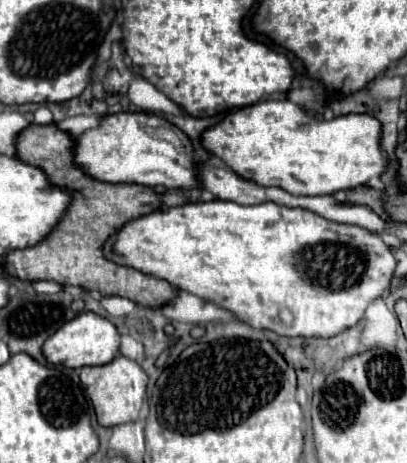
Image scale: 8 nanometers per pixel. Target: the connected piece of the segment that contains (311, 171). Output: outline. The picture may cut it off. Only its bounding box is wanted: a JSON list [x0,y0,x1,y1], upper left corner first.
[203,99,389,195]

